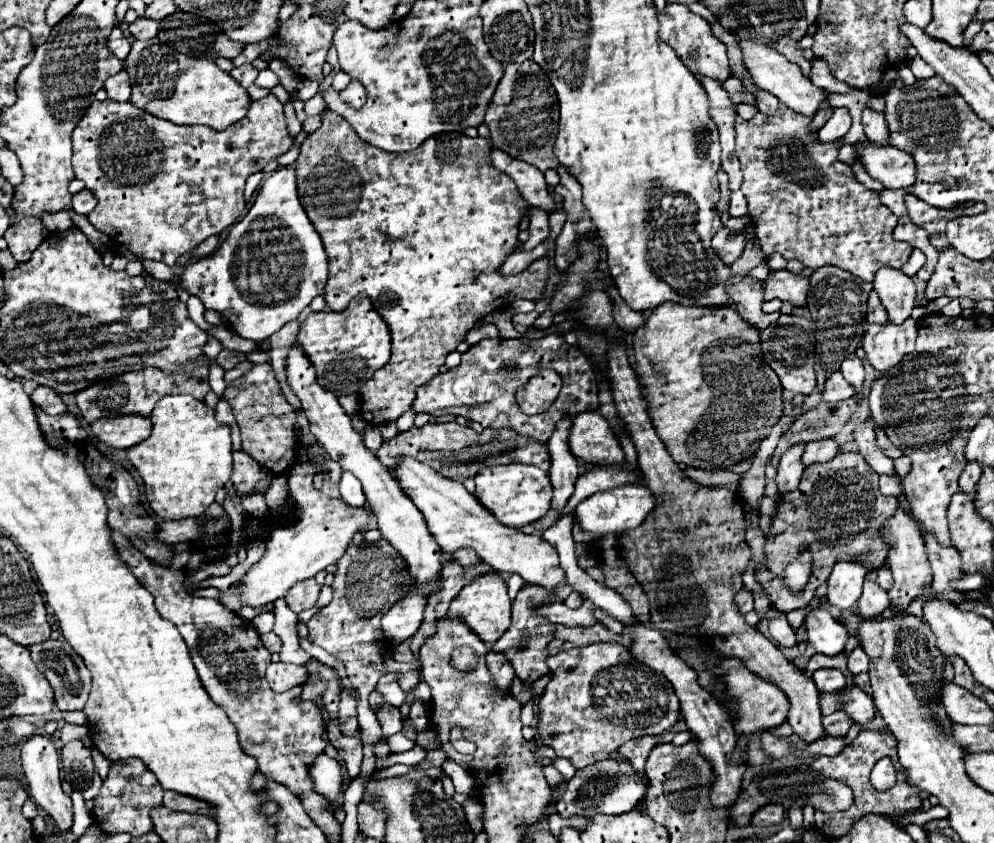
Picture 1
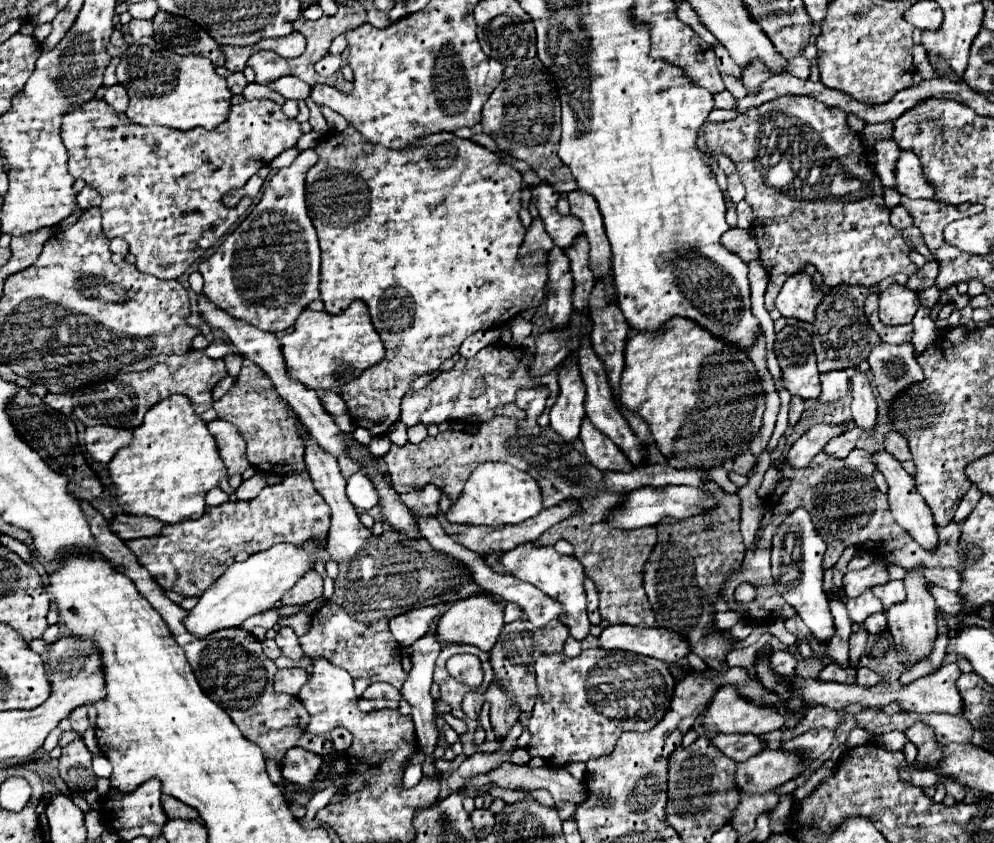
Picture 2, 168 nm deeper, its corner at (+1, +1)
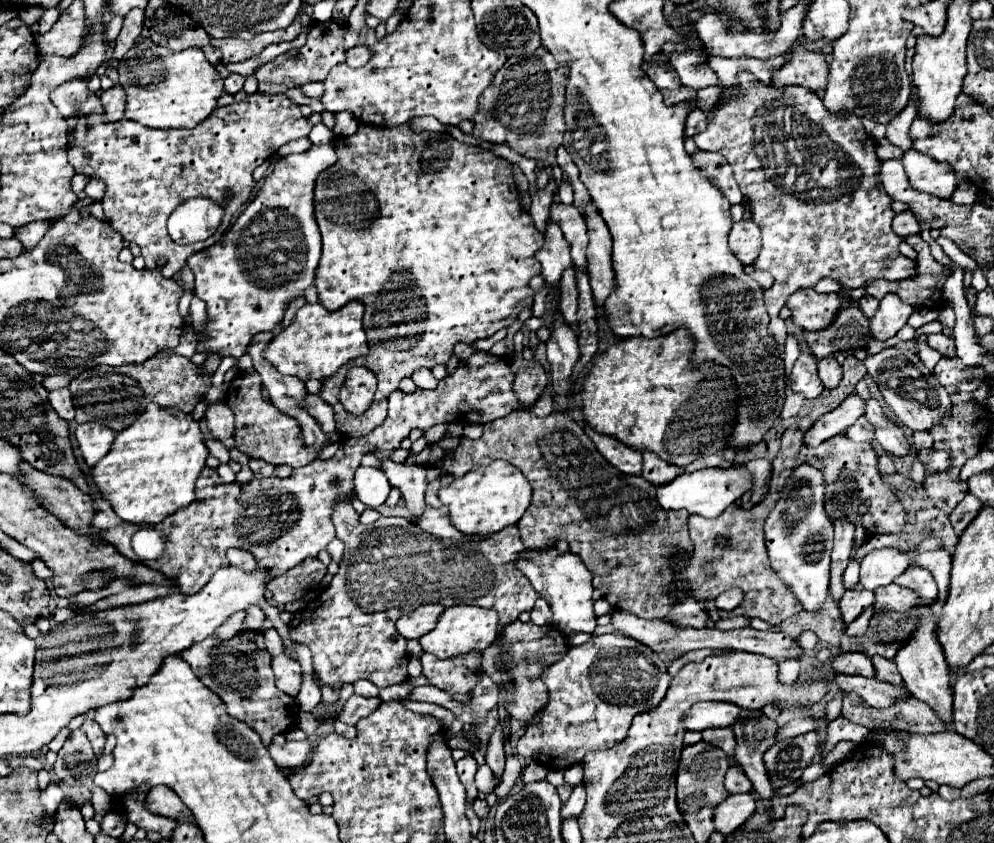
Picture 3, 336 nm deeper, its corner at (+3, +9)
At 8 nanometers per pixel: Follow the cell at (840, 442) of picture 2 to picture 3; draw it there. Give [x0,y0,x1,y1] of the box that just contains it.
[847,416,873,442]

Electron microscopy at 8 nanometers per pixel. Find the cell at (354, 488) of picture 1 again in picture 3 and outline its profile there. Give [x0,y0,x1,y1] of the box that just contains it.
[355,468,391,508]

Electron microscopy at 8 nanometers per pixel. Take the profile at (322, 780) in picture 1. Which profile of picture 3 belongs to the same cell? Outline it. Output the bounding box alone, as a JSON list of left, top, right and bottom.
[269,740,311,768]

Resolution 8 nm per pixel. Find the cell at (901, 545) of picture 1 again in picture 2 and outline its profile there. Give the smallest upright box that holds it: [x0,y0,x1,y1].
[887,566,937,666]

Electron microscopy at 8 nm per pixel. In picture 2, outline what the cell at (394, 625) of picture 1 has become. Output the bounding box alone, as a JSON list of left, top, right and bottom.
[389,606,439,648]

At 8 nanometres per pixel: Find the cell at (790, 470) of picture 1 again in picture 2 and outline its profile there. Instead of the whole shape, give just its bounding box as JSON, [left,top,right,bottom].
[785,424,847,468]

